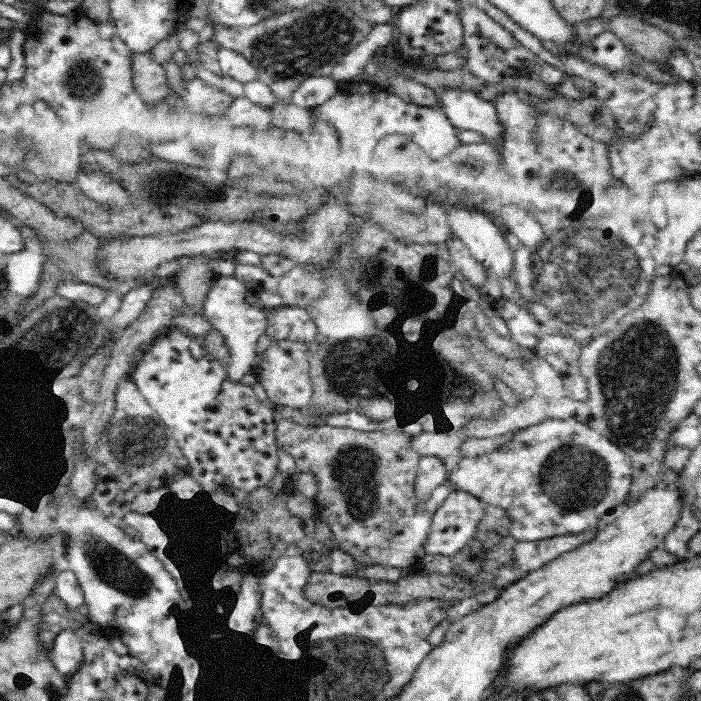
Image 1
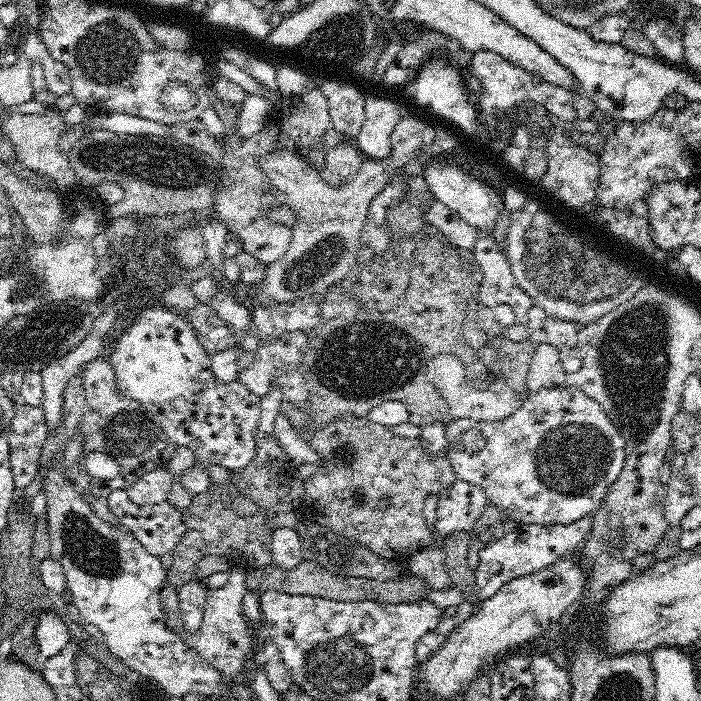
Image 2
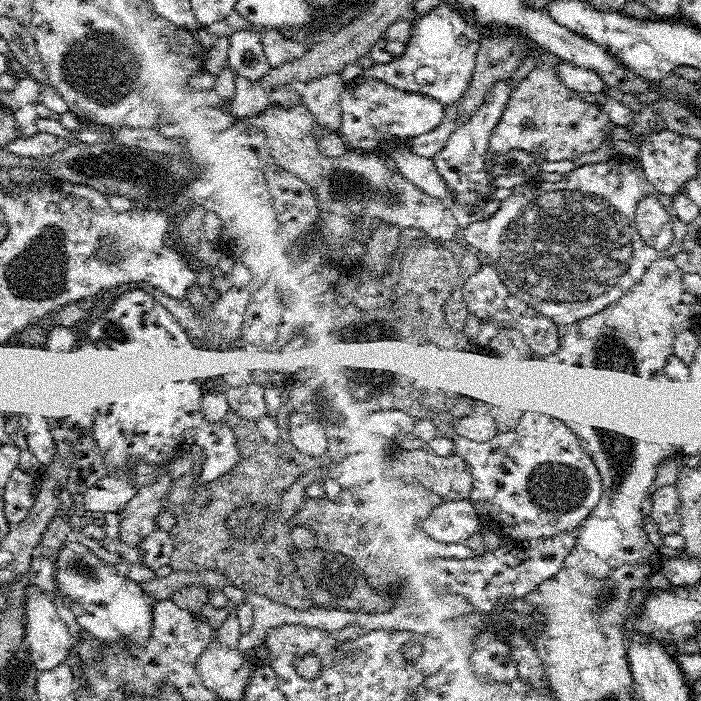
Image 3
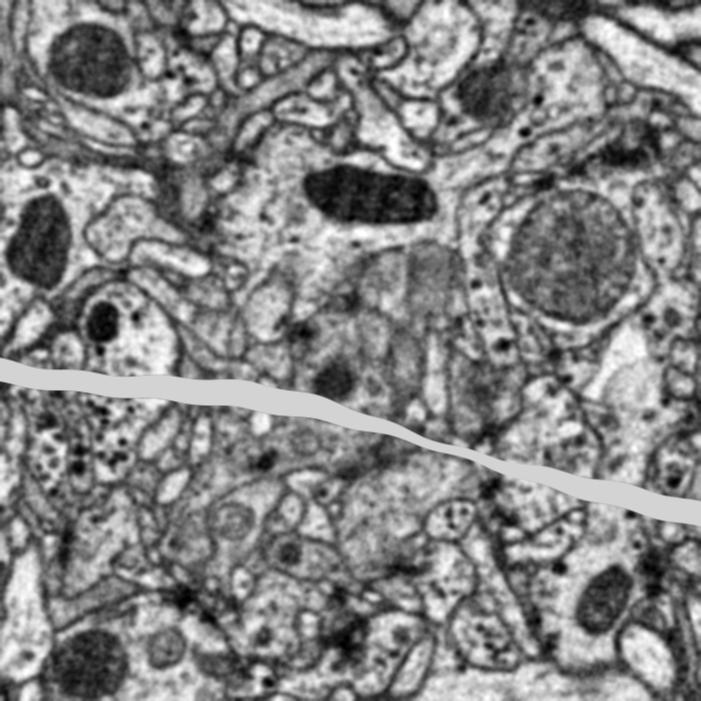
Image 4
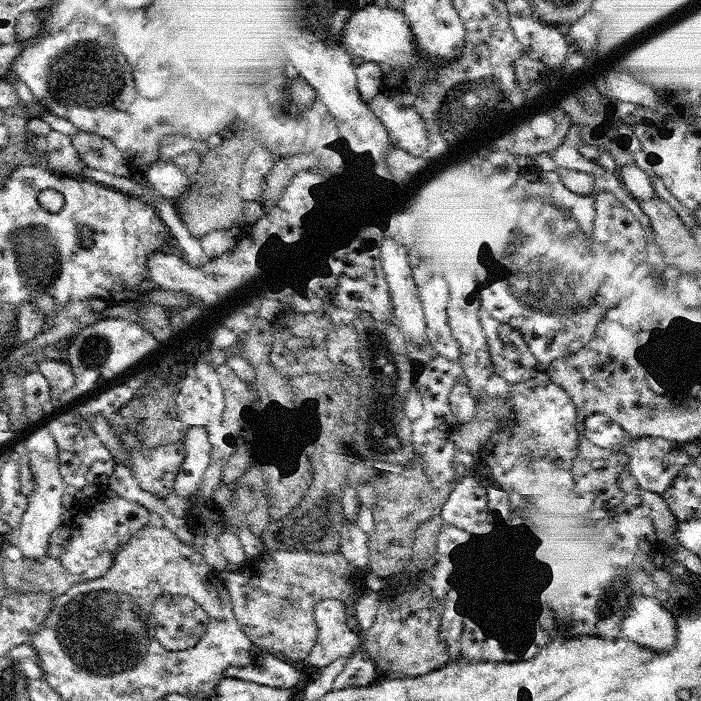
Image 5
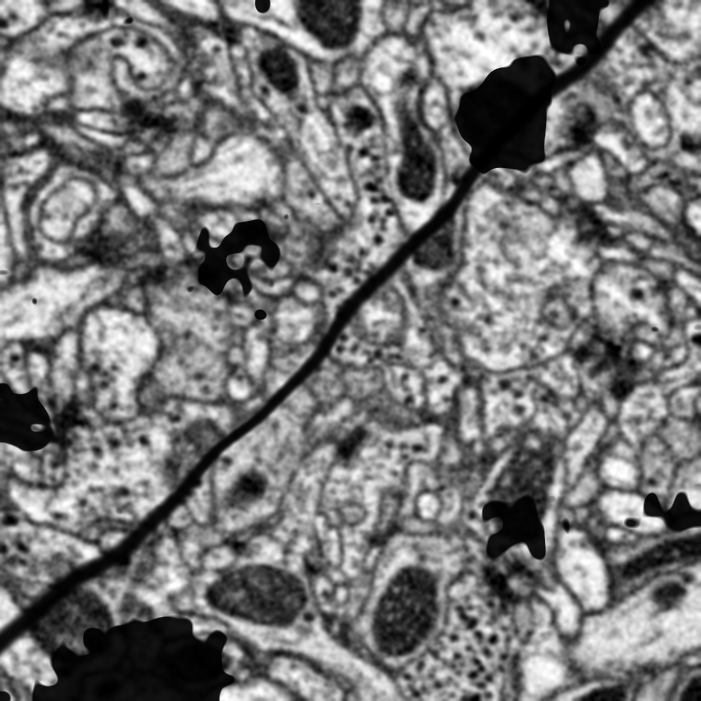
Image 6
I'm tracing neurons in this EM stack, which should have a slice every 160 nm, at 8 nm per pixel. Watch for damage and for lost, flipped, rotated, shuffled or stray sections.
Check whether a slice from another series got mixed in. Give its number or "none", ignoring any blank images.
none

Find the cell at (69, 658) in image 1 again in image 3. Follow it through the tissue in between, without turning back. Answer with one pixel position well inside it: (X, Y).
(48, 639)

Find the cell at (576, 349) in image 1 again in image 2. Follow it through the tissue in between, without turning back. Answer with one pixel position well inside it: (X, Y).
(544, 330)

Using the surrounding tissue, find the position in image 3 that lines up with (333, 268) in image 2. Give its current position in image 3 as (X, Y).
(321, 256)

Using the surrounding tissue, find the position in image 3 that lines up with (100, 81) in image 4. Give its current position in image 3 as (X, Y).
(105, 83)

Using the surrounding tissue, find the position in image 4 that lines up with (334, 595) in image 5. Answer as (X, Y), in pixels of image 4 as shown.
(314, 607)

